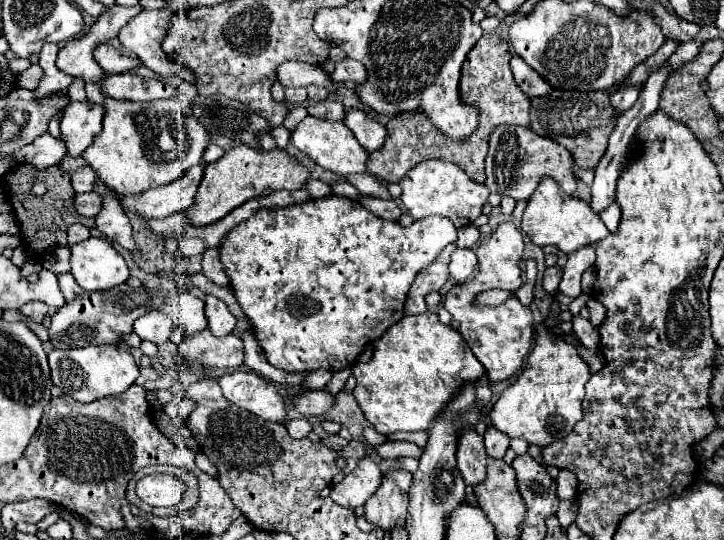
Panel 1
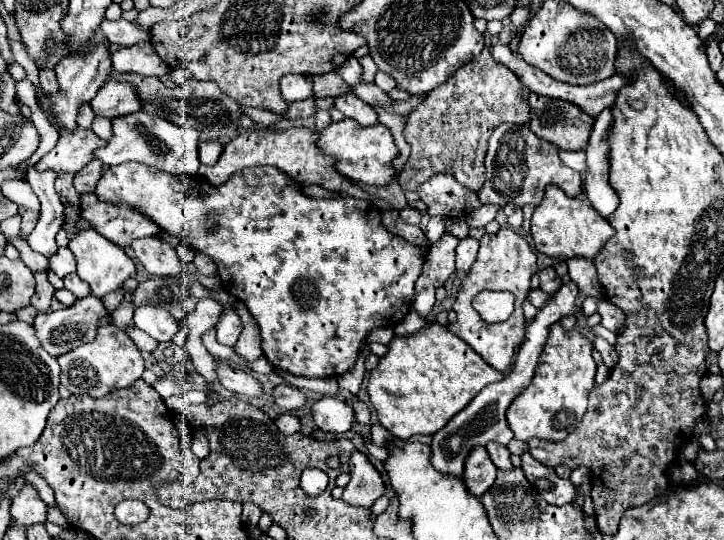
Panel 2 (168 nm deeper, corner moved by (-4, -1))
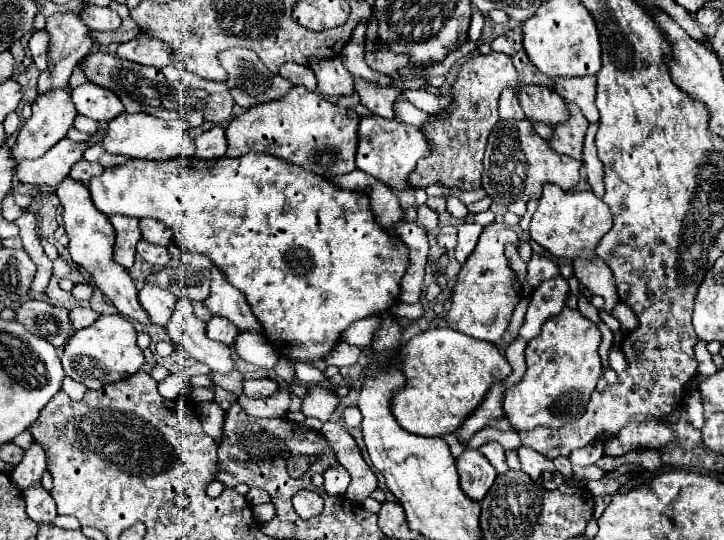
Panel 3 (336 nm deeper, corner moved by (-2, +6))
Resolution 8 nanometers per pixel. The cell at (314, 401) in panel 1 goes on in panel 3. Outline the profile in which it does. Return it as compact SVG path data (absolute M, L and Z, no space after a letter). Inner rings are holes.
M259 378L259 380L245 380L243 392L249 398L269 398L279 390L279 382L271 378Z

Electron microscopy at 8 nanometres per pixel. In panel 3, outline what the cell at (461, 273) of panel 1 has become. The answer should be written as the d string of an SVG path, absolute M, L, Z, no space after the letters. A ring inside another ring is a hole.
M463 222L463 224L459 224L457 230L459 230L459 240L455 246L455 258L463 264L467 260L467 256L473 252L483 226L479 226L475 222Z

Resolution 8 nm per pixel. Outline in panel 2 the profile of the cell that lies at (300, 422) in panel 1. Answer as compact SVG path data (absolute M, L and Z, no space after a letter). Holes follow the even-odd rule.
M281 413L277 419L275 419L275 425L277 429L283 433L283 435L291 435L291 433L297 433L301 429L301 423L299 419L293 415L293 413Z

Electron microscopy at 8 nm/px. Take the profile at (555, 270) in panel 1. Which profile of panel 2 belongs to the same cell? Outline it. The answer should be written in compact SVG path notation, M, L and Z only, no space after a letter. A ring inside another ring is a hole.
M547 267L547 269L539 271L539 287L545 293L549 293L549 295L553 295L561 287L561 279L557 277L557 273L555 273L553 267Z

